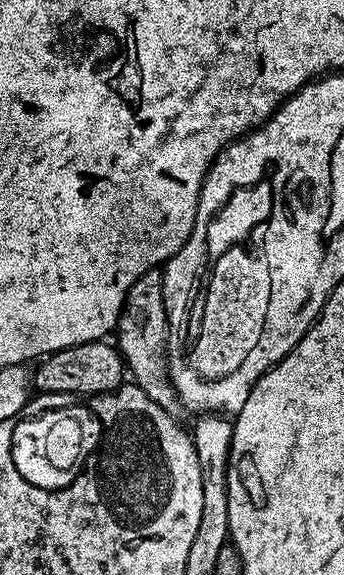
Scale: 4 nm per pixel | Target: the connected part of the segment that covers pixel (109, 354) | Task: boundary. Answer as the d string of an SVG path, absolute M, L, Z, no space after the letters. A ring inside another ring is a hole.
M105 339L55 351L48 354L37 367L31 373L31 385L36 392L38 389L41 393L74 393L77 399L88 399L100 393L115 391L127 377L125 358L121 356L116 344Z

